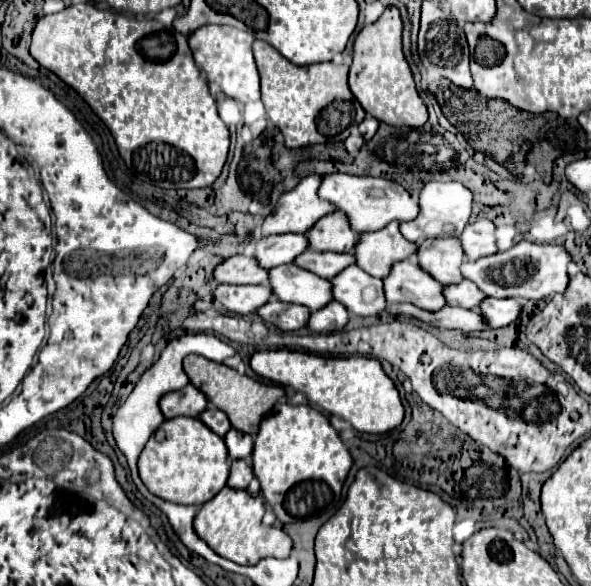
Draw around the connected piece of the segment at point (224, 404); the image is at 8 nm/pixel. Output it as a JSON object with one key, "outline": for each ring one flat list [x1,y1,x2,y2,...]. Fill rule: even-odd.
{"outline":[[189,355,185,357,183,361,183,369,189,377,189,381,201,389,207,399,221,411,227,413,233,429,239,429,243,433,249,433,251,437,257,435,259,431,259,423,263,419,265,413,269,413,273,409,273,405,285,397,285,389,281,385,273,385,273,383,261,383,257,379,251,379,247,375,241,375,237,373,235,369,229,369,225,367,223,363,215,363,215,361,209,361,205,357,199,357,199,355]]}

